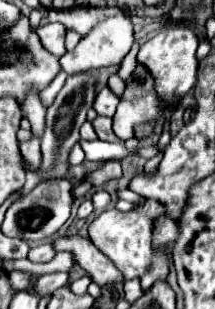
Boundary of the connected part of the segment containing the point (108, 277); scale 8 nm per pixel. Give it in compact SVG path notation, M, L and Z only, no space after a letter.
M75 234L55 238L53 248L55 252L67 250L97 286L113 286L117 282L123 282L123 274L117 270L117 266L105 254L101 254L101 250L97 250L95 244L85 236Z

